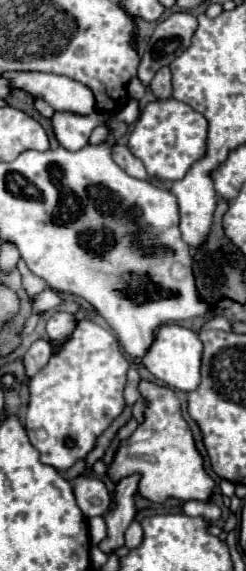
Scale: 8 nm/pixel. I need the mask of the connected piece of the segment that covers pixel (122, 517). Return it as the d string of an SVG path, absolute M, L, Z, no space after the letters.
M129 476L117 484L115 506L103 516L107 524L107 536L105 540L101 540L99 548L105 554L111 554L115 548L125 546L125 528L129 528L129 524L135 518L133 494L137 492L137 482L139 482L137 476Z

